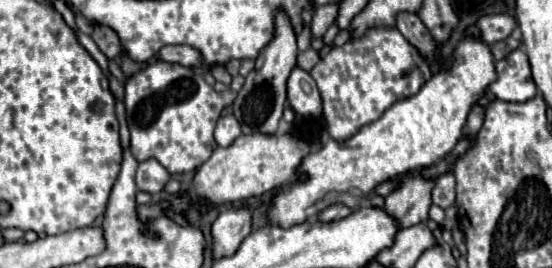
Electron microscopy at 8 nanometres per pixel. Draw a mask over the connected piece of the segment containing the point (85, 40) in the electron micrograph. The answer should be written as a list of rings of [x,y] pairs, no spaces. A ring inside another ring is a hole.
[[[75,31],[79,43],[90,53],[93,59],[100,65],[104,74],[109,77],[110,73],[108,70],[108,59],[99,50],[98,46],[91,38],[91,36],[81,33],[80,31]]]

